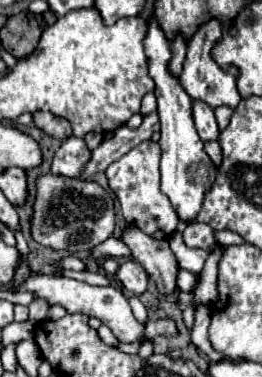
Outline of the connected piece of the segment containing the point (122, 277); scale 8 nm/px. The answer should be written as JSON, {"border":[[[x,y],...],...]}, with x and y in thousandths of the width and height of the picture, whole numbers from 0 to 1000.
{"border":[[[511,690],[466,695],[458,711],[450,711],[450,721],[443,721],[443,737],[466,748],[466,759],[473,759],[489,775],[504,775],[504,780],[519,780],[519,785],[534,785],[534,780],[550,780],[550,775],[565,769],[565,727],[557,727],[557,716],[550,716],[527,695],[511,695]]]}

